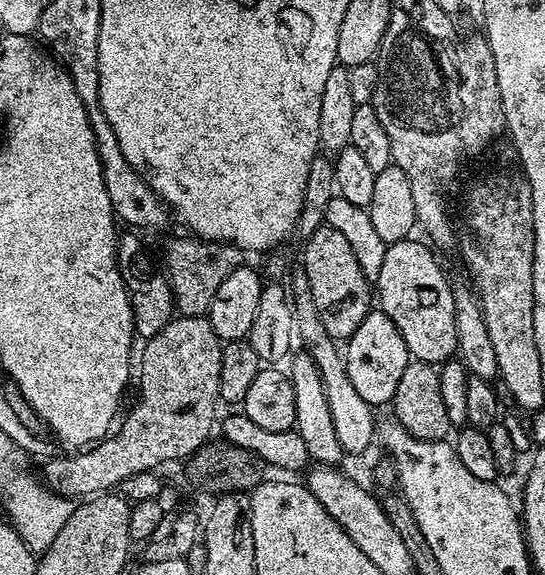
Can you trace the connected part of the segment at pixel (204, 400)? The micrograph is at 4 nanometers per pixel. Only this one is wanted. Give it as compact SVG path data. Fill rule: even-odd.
M177 316L171 320L167 327L164 327L163 331L160 331L159 335L152 336L145 340L145 345L142 351L142 357L140 359L140 393L138 395L138 401L133 407L132 411L127 415L123 421L120 429L115 433L109 434L106 438L97 442L94 446L87 448L82 455L76 455L70 459L66 457L58 457L50 460L44 467L44 475L42 479L45 485L59 495L73 499L82 499L85 497L91 497L103 492L107 492L121 486L124 479L128 479L131 475L139 474L146 470L157 470L159 466L164 463L170 463L172 461L184 461L193 456L196 450L201 449L203 445L207 444L209 440L209 433L212 429L212 425L216 423L216 417L214 421L214 415L216 413L216 403L219 402L219 383L220 383L220 355L222 354L223 342L220 341L207 316L201 317L184 317Z

